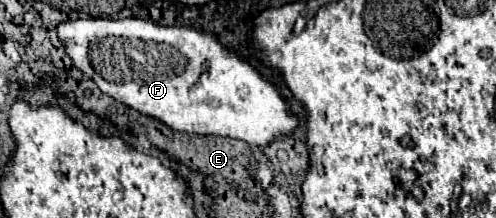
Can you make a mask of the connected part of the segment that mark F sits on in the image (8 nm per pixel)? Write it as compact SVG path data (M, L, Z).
M78 18L66 20L56 26L58 40L62 42L72 66L88 74L96 86L114 100L164 122L168 128L190 134L230 136L248 142L250 146L266 146L278 136L288 136L298 120L288 112L286 102L276 88L268 84L256 68L226 50L212 34L194 28L168 28L138 18L108 20L108 18Z

